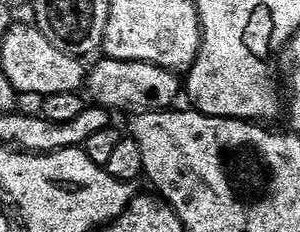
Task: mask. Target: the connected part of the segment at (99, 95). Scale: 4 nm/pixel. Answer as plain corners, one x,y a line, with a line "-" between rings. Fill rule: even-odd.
107,57
96,61
86,75
86,95
95,106
107,107
109,112
124,111
127,107
132,113
166,111
175,104
172,102
179,97
180,87
182,91
182,79
177,72
138,61
118,61

